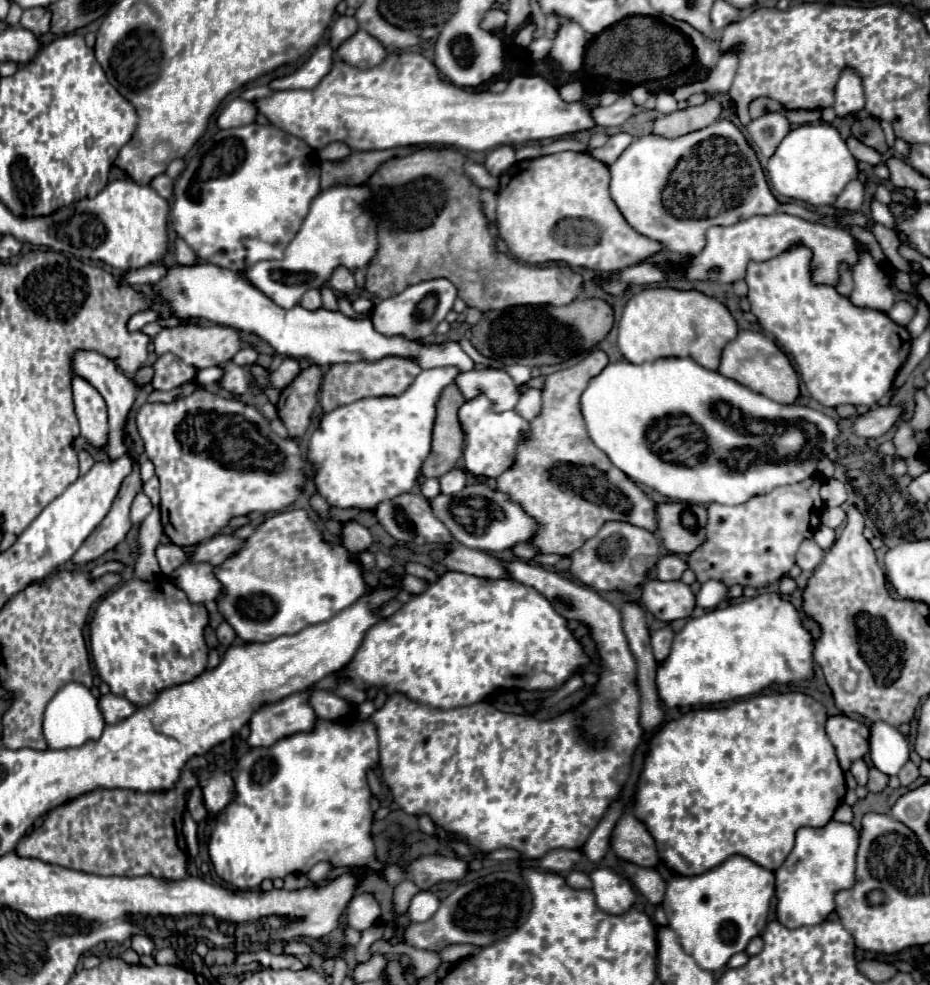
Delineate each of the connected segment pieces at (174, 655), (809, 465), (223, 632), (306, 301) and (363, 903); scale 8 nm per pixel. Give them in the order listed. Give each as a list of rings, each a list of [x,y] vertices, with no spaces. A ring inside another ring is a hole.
[[[129,579],[115,591],[111,591],[95,609],[89,623],[91,639],[91,657],[99,671],[99,677],[111,687],[111,693],[133,701],[139,707],[151,705],[161,691],[189,683],[197,679],[207,669],[207,645],[205,645],[205,627],[209,625],[209,611],[203,603],[191,603],[183,589],[175,587],[169,579],[143,581]]]
[[[691,357],[657,359],[653,363],[641,365],[629,361],[609,363],[599,375],[589,379],[587,389],[581,395],[581,415],[585,419],[591,441],[627,477],[631,477],[635,483],[659,491],[671,501],[697,505],[741,505],[751,497],[769,493],[779,485],[801,483],[817,473],[817,463],[835,449],[835,437],[841,433],[837,419],[799,403],[783,405],[771,401],[765,395],[745,389],[733,379],[721,377],[717,371],[709,371],[697,365]],[[661,421],[665,421],[667,427],[675,427],[685,421],[689,429],[687,445],[683,445],[683,441],[673,445],[673,439],[667,441],[663,435],[657,437],[657,431],[665,431]]]
[[[221,621],[221,625],[217,627],[217,639],[219,639],[219,643],[221,643],[223,647],[231,647],[233,641],[235,641],[235,631],[233,631],[233,627],[231,627],[229,623]]]
[[[311,289],[309,293],[305,293],[301,305],[303,305],[305,309],[309,309],[309,311],[317,311],[317,309],[321,309],[321,293],[319,293],[317,289]]]
[[[357,893],[347,907],[347,925],[357,931],[365,931],[375,925],[379,915],[379,903],[371,893]]]

